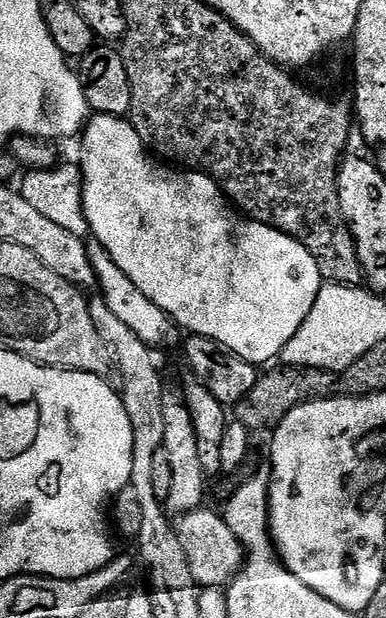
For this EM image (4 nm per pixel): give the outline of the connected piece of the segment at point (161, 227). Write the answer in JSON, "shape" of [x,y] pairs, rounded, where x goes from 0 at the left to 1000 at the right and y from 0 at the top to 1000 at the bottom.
{"shape":[[[244,186],[223,199],[205,231],[210,231],[205,267],[218,291],[212,332],[220,335],[231,374],[238,387],[275,401],[298,429],[339,450],[339,456],[368,471],[368,476],[378,477],[402,495],[412,495],[422,505],[430,505],[482,539],[547,547],[583,563],[593,563],[619,579],[668,592],[687,592],[715,584],[725,578],[733,560],[744,560],[744,553],[754,553],[764,534],[775,534],[775,528],[785,528],[785,515],[795,515],[795,508],[806,508],[806,495],[816,495],[816,482],[832,468],[837,455],[826,443],[826,430],[808,411],[772,388],[733,379],[723,371],[627,348],[611,335],[598,333],[573,303],[544,285],[528,285],[521,278],[497,275],[461,275],[448,269],[420,269],[381,244],[376,231],[365,228],[360,217],[332,193],[311,188]]]}

